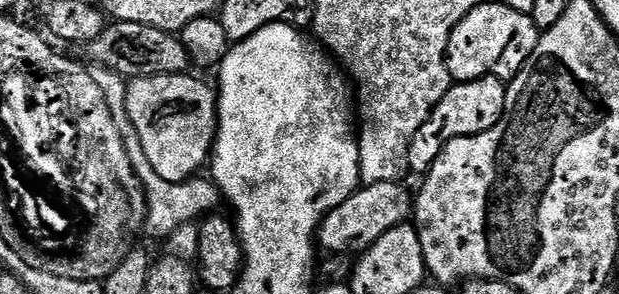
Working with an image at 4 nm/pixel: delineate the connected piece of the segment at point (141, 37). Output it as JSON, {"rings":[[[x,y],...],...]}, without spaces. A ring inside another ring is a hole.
{"rings":[[[122,20],[106,23],[103,34],[99,34],[99,38],[91,42],[80,45],[76,49],[75,56],[82,62],[98,60],[102,69],[118,72],[126,78],[180,76],[188,73],[191,68],[187,46],[183,46],[180,35],[155,30],[155,26]]]}

